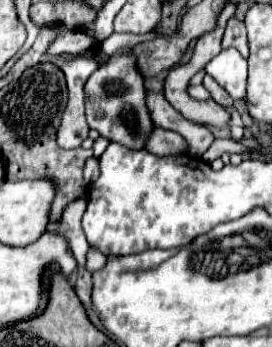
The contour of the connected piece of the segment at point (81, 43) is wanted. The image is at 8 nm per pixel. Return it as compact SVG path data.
M62 24L52 25L52 29L56 31L56 40L50 44L46 56L54 56L54 54L62 54L62 52L82 52L86 48L92 46L92 38L86 38L86 34L74 32L74 30L66 30L66 26Z

